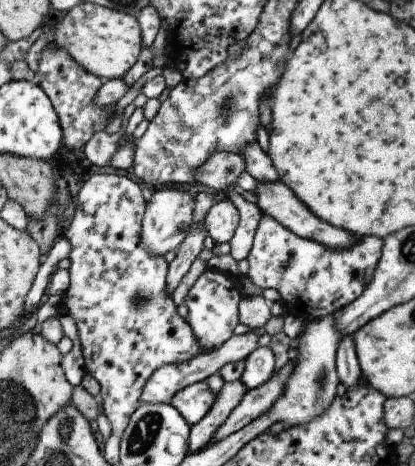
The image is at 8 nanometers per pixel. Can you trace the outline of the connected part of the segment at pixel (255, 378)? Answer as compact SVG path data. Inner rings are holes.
M256 346L245 358L240 381L248 390L265 384L273 377L275 359L270 346Z

